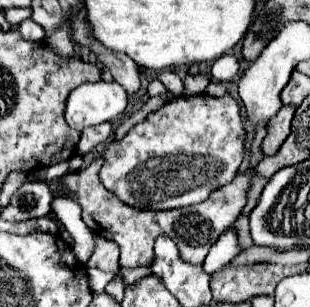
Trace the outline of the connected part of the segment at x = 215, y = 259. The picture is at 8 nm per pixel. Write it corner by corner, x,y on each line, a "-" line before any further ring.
226,230
220,240
210,248
206,260
204,260
204,272
210,272
214,274
216,270
224,268
236,254
240,252
238,248
238,238
236,238
236,232
234,230

